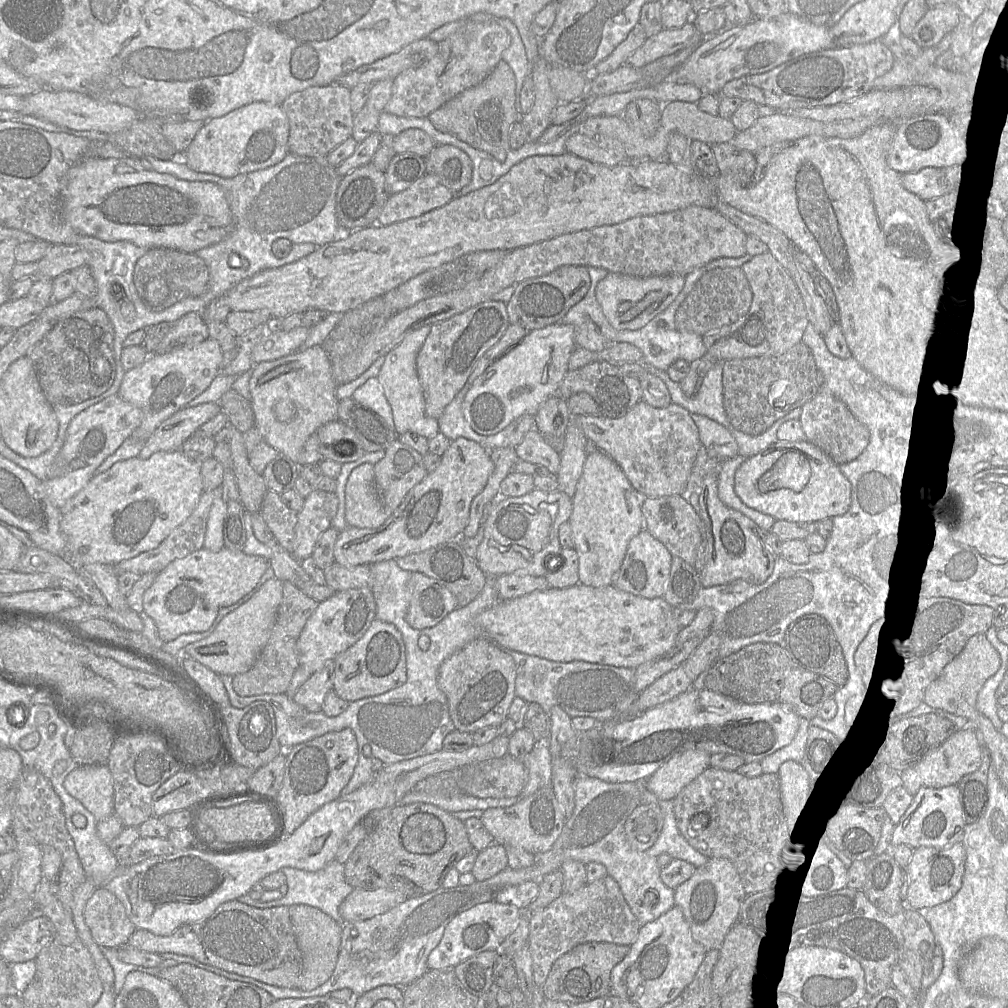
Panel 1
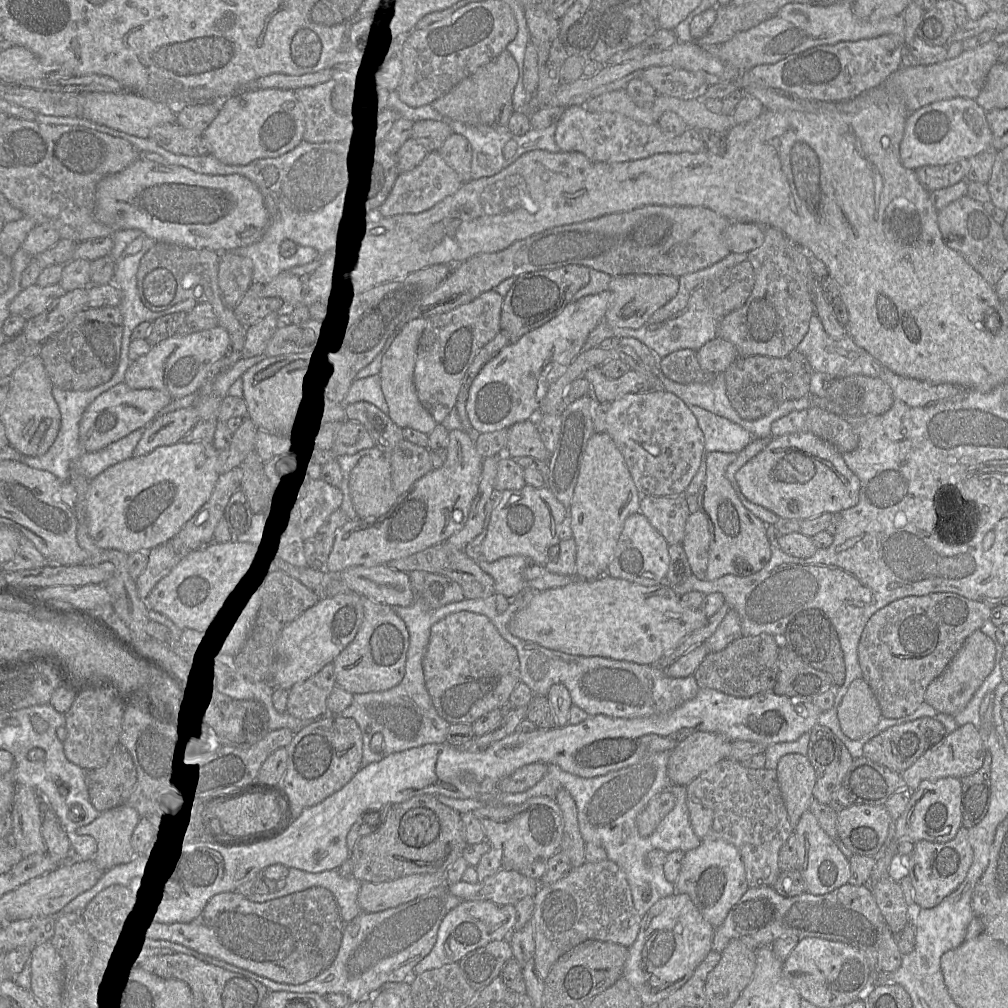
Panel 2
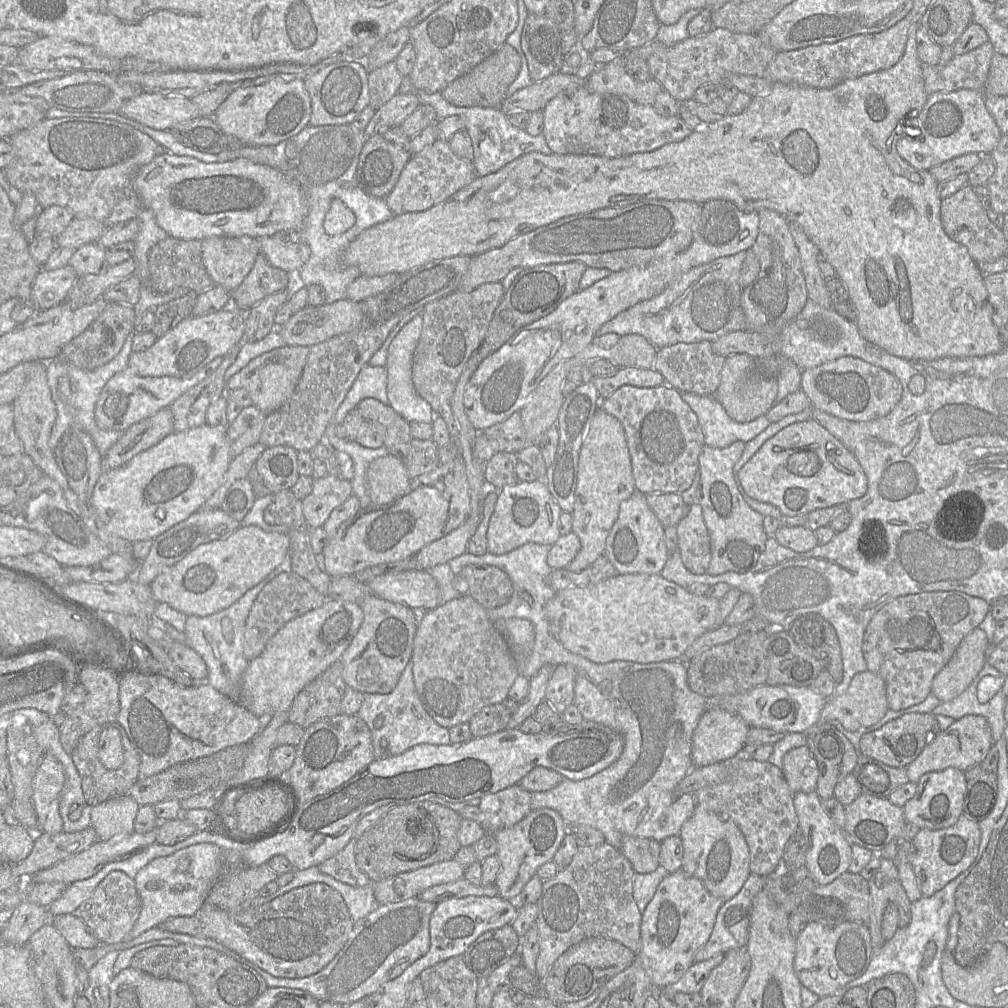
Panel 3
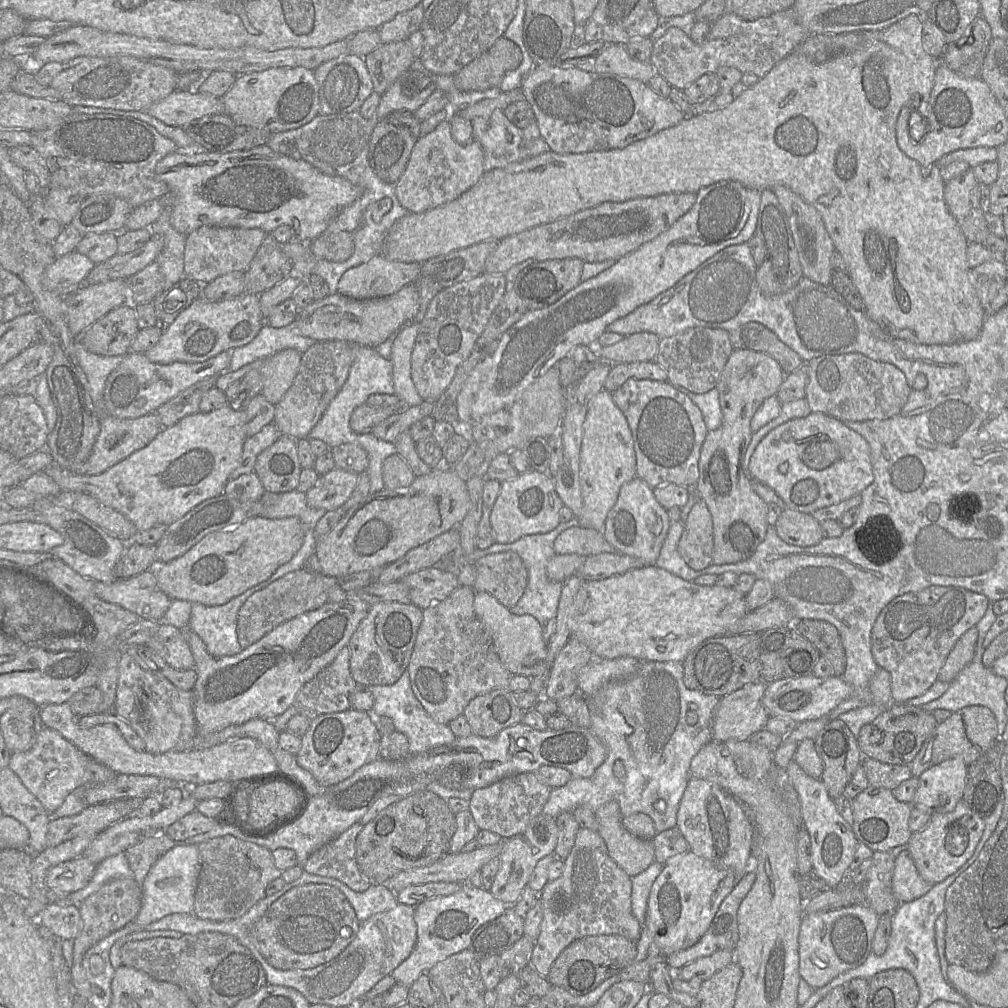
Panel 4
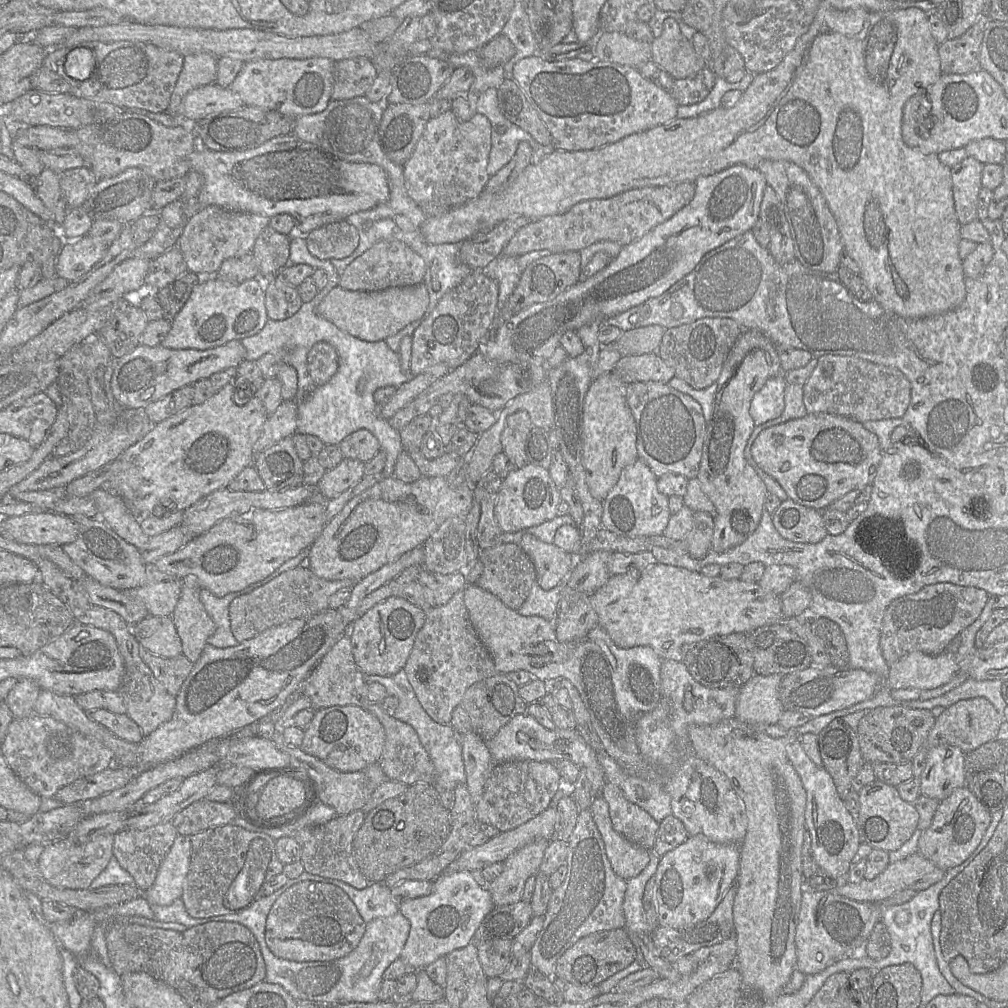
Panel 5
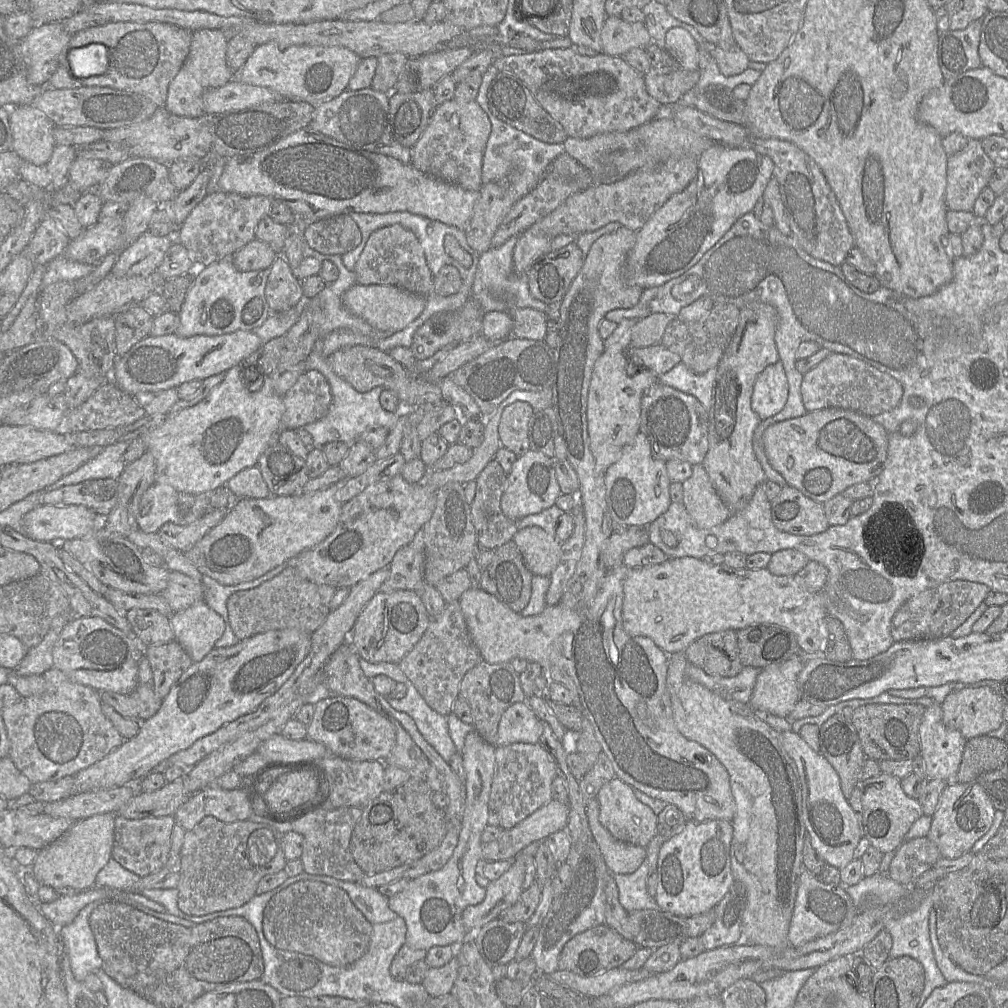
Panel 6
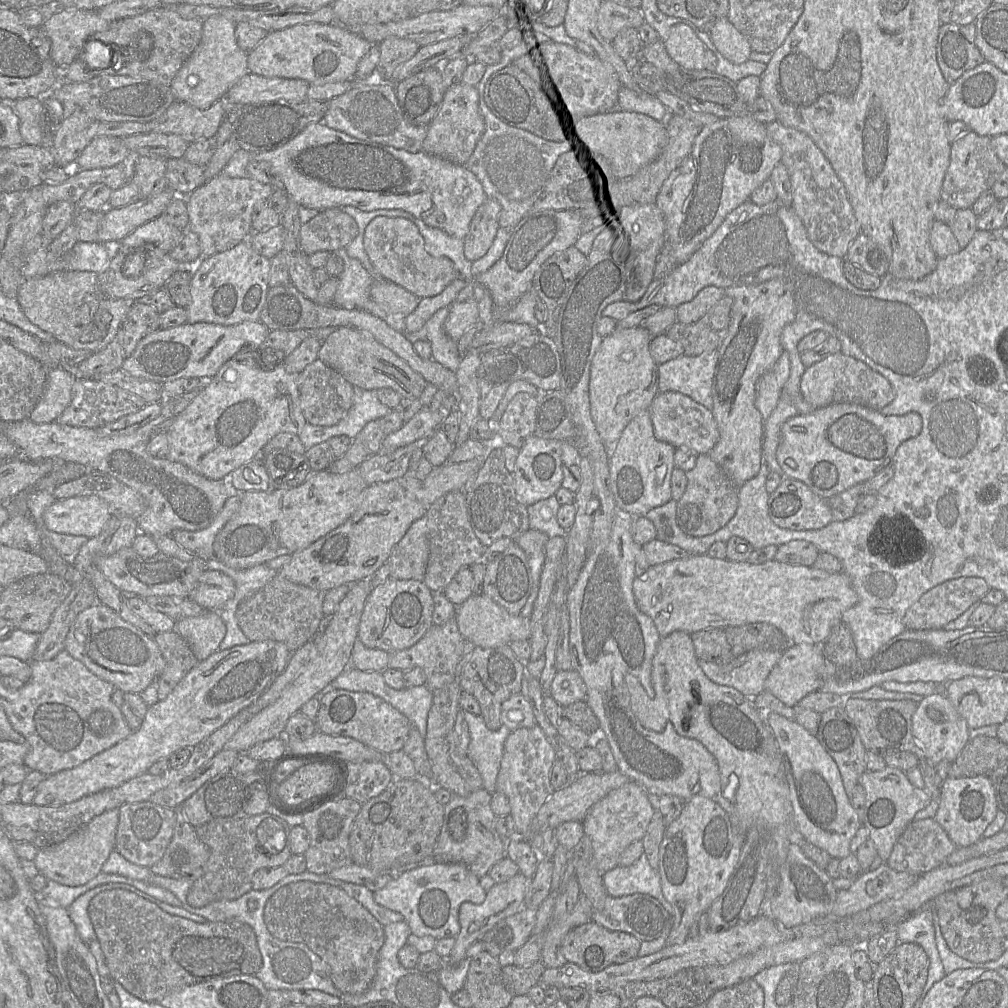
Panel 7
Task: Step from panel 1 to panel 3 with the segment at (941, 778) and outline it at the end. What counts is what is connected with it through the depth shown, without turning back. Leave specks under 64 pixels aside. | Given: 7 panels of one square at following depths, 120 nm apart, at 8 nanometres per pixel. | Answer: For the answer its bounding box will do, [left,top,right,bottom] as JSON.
[906,715,993,784]

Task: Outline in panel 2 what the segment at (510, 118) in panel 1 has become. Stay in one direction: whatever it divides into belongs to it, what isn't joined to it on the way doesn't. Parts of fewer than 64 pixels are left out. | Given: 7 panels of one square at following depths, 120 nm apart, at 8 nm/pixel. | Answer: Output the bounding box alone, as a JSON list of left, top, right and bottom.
[431,49,519,126]

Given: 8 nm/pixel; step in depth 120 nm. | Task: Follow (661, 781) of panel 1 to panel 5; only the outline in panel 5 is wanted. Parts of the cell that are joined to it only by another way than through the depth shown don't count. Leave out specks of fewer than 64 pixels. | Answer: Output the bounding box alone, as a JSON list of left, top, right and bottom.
[734,674,784,724]

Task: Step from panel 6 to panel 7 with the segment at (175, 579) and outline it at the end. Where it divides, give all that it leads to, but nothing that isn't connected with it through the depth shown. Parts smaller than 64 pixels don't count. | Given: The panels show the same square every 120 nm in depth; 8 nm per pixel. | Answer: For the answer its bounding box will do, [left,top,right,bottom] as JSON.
[188,570,236,611]

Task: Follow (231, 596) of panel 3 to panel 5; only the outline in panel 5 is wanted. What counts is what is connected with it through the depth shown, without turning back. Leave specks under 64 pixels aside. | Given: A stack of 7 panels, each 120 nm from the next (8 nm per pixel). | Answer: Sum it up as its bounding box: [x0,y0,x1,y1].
[152,501,327,597]

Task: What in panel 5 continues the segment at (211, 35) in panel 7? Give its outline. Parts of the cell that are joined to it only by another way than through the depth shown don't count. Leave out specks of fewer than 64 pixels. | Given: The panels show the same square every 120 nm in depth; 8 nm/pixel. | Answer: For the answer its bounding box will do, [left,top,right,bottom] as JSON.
[167,53,217,118]

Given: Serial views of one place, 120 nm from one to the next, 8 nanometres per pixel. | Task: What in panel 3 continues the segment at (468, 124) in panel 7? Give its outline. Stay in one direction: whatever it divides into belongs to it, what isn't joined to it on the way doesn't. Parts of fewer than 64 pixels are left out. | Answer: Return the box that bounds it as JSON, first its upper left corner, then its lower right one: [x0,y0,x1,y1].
[385,139,476,216]

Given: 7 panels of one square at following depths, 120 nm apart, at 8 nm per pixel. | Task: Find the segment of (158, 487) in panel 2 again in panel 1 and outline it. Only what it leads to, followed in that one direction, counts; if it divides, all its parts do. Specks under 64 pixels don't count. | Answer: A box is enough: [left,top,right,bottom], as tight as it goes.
[59,450,204,567]

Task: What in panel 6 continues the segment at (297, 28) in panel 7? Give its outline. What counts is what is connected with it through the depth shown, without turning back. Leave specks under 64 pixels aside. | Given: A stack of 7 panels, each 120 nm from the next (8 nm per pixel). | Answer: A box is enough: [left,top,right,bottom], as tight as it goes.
[235,42,362,105]

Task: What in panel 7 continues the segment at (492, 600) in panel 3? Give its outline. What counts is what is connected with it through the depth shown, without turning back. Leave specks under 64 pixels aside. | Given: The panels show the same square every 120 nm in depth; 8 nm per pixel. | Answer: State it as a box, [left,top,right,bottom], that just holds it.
[482,541,531,615]

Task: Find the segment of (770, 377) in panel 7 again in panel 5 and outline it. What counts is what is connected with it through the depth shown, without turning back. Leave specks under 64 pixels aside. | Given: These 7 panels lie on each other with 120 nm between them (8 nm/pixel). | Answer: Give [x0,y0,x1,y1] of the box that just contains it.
[750,372,786,426]

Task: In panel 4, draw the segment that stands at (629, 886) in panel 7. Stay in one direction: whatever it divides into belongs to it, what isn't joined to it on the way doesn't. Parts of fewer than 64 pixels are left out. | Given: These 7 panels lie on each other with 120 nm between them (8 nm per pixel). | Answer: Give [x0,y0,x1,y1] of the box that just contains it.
[631,861,663,929]

